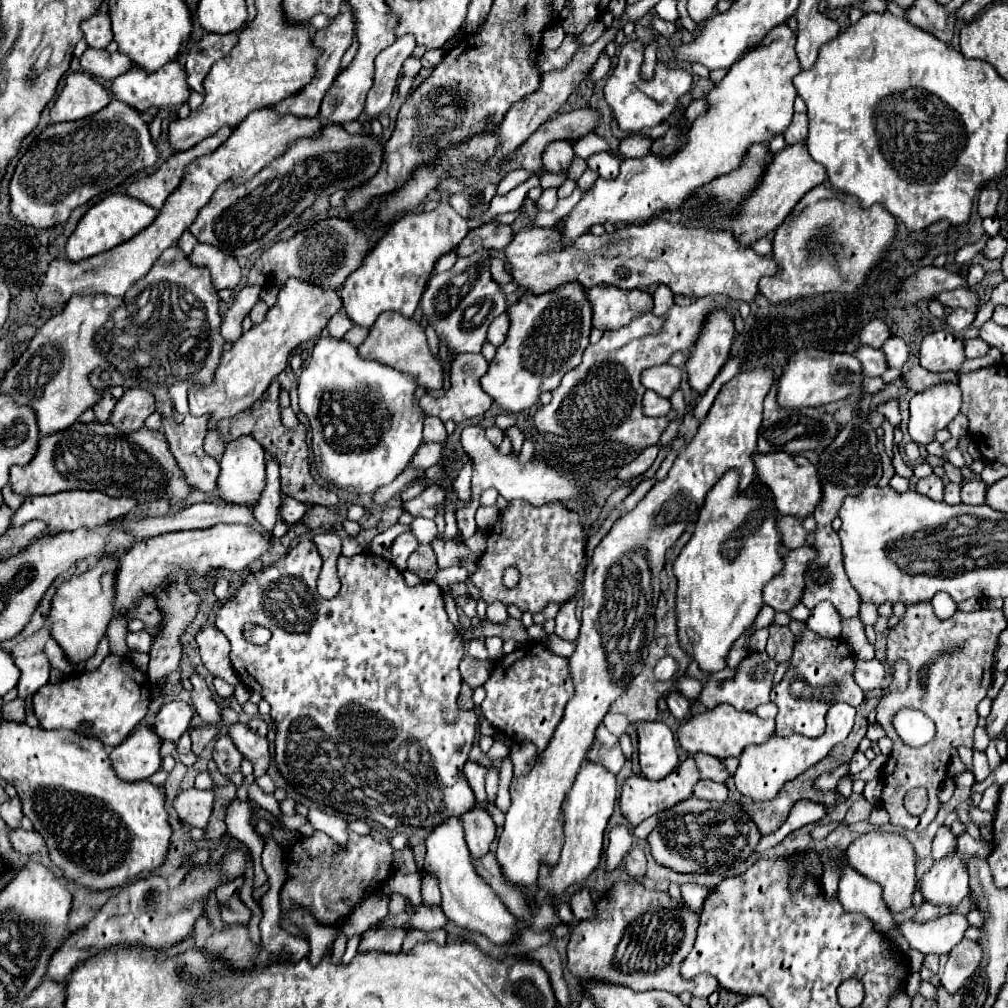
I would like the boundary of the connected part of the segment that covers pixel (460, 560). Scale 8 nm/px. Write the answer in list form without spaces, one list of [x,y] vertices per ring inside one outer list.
[[[443,509],[439,511],[439,517],[435,519],[437,523],[437,537],[431,541],[431,547],[437,555],[437,565],[439,569],[447,569],[453,565],[465,565],[465,563],[477,563],[477,555],[469,551],[469,547],[463,541],[457,539],[443,539],[445,533],[445,521],[443,521]]]

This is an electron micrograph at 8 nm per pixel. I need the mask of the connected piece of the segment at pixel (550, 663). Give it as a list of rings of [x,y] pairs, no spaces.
[[[543,643],[521,645],[513,653],[505,655],[501,661],[495,663],[491,677],[485,681],[483,687],[487,691],[487,697],[481,703],[483,717],[499,733],[505,733],[511,741],[533,743],[537,747],[537,753],[545,751],[545,747],[549,745],[549,741],[553,737],[553,731],[557,729],[557,723],[563,719],[563,711],[565,711],[567,701],[573,697],[573,679],[569,677],[569,659],[553,655],[553,651],[549,651],[549,647],[543,645]]]

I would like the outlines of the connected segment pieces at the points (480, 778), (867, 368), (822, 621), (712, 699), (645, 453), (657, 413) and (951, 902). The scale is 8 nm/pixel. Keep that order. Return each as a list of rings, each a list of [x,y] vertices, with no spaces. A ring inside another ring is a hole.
[[[467,761],[465,763],[465,775],[467,775],[467,781],[477,797],[477,803],[485,803],[487,801],[487,793],[485,793],[485,767],[475,763],[475,761]]]
[[[859,347],[857,353],[855,353],[855,357],[861,361],[863,371],[865,371],[865,375],[869,375],[869,377],[881,377],[881,375],[889,369],[889,365],[885,365],[885,355],[883,355],[883,351],[879,351],[879,349]]]
[[[823,601],[815,609],[811,609],[807,627],[813,629],[813,633],[827,637],[827,639],[841,637],[841,617],[829,601]]]
[[[751,653],[749,657],[745,657],[741,663],[739,663],[739,671],[733,679],[727,679],[727,681],[713,681],[713,683],[707,683],[701,691],[701,695],[697,697],[699,703],[707,705],[707,707],[717,707],[721,703],[729,703],[733,705],[735,709],[743,709],[743,711],[755,711],[757,705],[763,705],[769,701],[769,693],[771,693],[771,687],[773,687],[773,675],[775,675],[775,669],[777,669],[777,661],[769,659],[767,653]]]
[[[657,445],[643,449],[643,451],[641,451],[641,453],[635,458],[633,463],[625,465],[625,467],[617,473],[617,479],[619,479],[619,481],[629,481],[631,477],[643,475],[643,473],[653,465],[657,453],[659,453],[659,447],[657,447]]]
[[[647,391],[645,397],[643,397],[643,413],[647,417],[665,417],[667,413],[671,411],[671,401],[653,393],[653,391]]]
[[[959,835],[955,853],[935,861],[921,877],[919,887],[923,897],[933,905],[947,905],[949,909],[955,909],[955,905],[959,905],[969,893],[967,861],[971,857],[987,857],[987,851],[971,835]]]

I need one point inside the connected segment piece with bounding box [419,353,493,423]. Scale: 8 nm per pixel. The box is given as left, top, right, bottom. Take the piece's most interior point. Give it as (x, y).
(465, 399)

